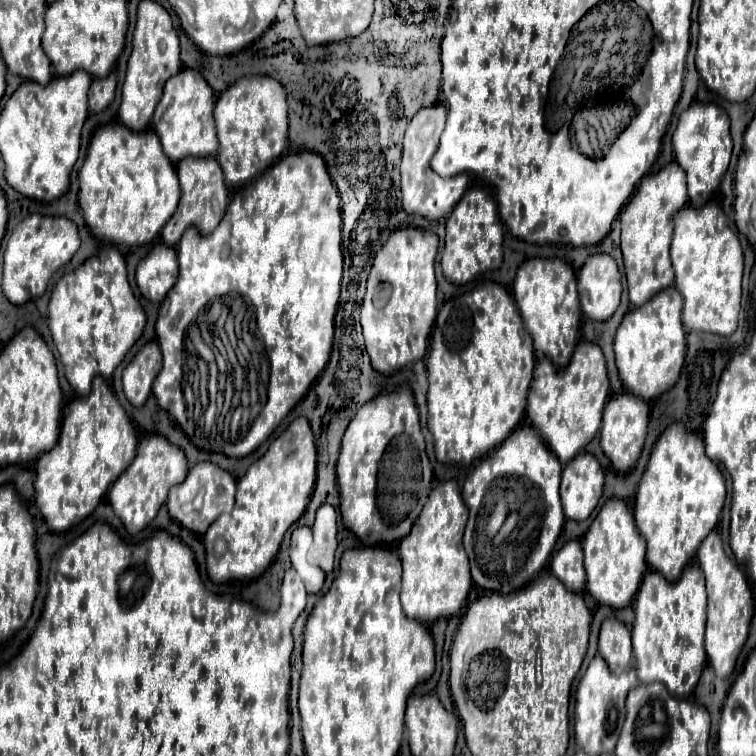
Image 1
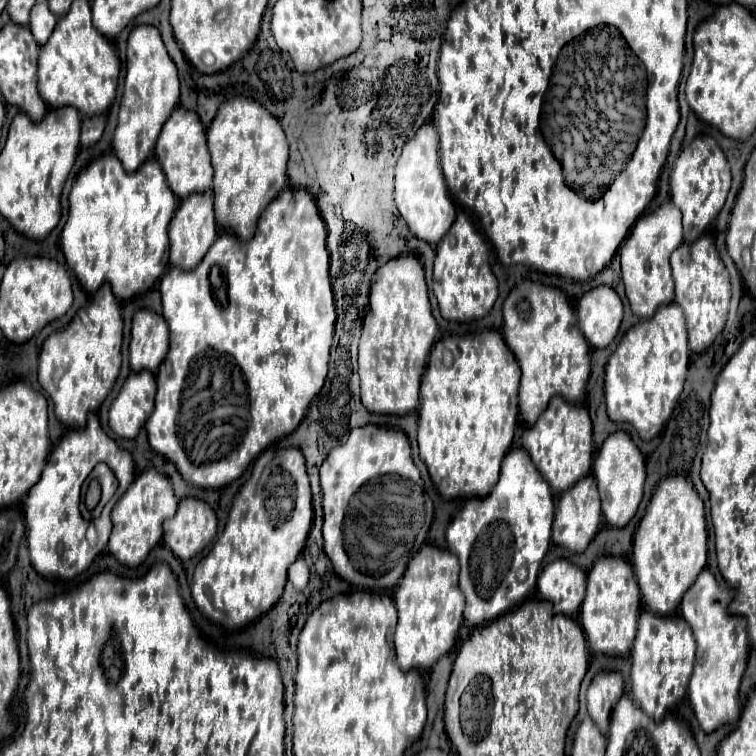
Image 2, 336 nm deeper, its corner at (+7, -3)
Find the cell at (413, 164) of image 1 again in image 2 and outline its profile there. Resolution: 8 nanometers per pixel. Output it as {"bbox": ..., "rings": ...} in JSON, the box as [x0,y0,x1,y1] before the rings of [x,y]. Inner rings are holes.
{"bbox":[395,123,455,245],"rings":[[[425,123],[417,129],[415,137],[409,139],[403,147],[403,153],[395,167],[395,203],[403,219],[407,221],[411,233],[431,245],[437,245],[443,235],[449,231],[453,219],[455,219],[455,205],[449,197],[449,191],[445,187],[445,179],[439,167],[439,139],[437,139],[437,127],[431,123]]]}

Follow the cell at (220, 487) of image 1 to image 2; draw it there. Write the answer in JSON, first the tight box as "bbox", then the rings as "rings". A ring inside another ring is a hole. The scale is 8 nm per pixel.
{"bbox":[163,497,217,559],"rings":[[[197,497],[179,501],[177,515],[163,523],[163,543],[181,559],[197,555],[217,533],[217,515],[211,505]]]}

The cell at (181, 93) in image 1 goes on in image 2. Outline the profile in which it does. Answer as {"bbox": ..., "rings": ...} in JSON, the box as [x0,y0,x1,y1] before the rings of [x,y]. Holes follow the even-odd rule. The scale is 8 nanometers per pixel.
{"bbox":[155,107,213,197],"rings":[[[177,107],[173,115],[165,121],[165,127],[161,127],[161,135],[157,137],[155,145],[155,157],[161,163],[167,183],[171,191],[179,197],[187,197],[191,193],[203,193],[211,189],[213,169],[209,159],[209,149],[205,141],[205,125],[201,123],[199,115],[195,111],[189,111],[185,107]]]}

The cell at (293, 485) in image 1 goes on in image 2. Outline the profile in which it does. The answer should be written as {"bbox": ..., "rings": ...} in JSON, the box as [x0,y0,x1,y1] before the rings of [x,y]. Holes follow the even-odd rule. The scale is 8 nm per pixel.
{"bbox":[191,447,311,627],"rings":[[[289,447],[277,449],[275,453],[263,453],[255,463],[249,481],[239,489],[237,497],[233,499],[223,535],[211,547],[211,551],[197,563],[191,593],[199,611],[207,615],[211,621],[227,627],[247,625],[261,617],[265,611],[269,611],[281,597],[281,591],[287,581],[287,567],[305,547],[305,539],[311,529],[311,519],[311,489],[301,451]]]}

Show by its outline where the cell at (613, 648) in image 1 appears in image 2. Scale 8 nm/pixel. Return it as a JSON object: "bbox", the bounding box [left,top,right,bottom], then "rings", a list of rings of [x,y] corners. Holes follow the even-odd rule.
{"bbox":[587,671,623,735],"rings":[[[601,671],[593,677],[587,689],[587,711],[599,731],[607,735],[609,719],[615,703],[623,695],[623,677],[619,671]]]}

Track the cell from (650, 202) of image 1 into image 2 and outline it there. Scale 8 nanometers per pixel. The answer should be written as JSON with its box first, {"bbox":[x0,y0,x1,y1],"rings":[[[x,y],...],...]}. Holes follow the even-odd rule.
{"bbox":[621,201,683,317],"rings":[[[671,201],[657,207],[653,213],[635,221],[631,233],[621,245],[621,271],[625,281],[627,299],[637,317],[651,317],[659,305],[673,301],[673,275],[669,267],[671,253],[683,243],[683,225],[681,211],[673,207]]]}

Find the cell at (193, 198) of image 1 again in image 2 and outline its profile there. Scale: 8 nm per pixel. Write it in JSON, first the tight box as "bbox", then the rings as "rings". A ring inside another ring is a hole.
{"bbox":[169,191,217,271],"rings":[[[211,191],[205,193],[191,193],[189,197],[185,197],[179,205],[179,209],[175,211],[171,223],[169,223],[169,261],[171,265],[177,265],[185,271],[195,269],[201,259],[205,257],[207,249],[213,245],[217,237],[217,221],[213,215],[213,195]]]}

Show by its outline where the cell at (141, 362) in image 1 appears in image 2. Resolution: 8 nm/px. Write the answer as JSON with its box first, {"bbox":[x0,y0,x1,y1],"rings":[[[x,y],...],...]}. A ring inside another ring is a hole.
{"bbox":[109,371,155,439],"rings":[[[137,371],[127,377],[121,391],[109,409],[109,427],[115,435],[133,439],[153,413],[155,375],[151,371]]]}

